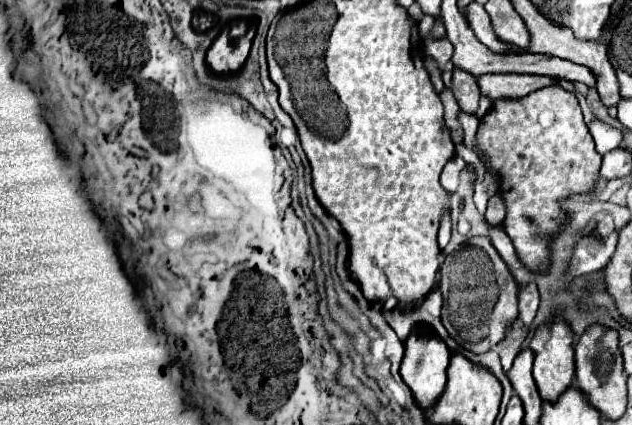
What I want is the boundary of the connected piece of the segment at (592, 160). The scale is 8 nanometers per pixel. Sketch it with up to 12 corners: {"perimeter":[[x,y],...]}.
{"perimeter":[[576,94],[498,100],[476,140],[500,176],[504,228],[546,268],[560,202],[602,160]]}

